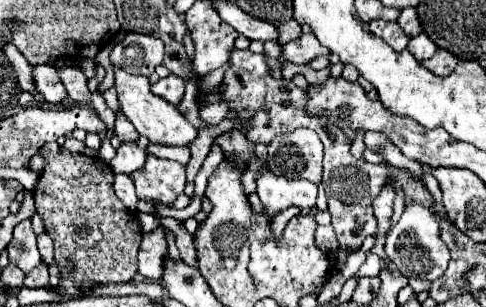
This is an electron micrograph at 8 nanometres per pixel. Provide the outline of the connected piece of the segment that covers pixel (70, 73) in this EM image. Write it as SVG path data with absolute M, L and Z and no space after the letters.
M56 67L66 91L68 91L68 97L72 101L78 101L78 103L88 103L90 101L90 91L86 87L86 75L82 73L82 69L78 67Z

